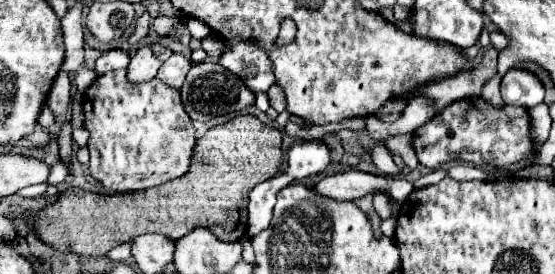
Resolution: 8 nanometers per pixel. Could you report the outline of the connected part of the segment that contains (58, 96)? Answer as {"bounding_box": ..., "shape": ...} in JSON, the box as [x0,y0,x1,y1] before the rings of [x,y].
{"bounding_box":[46,72,70,120],"shape":[[[58,72],[58,76],[54,78],[46,104],[56,118],[62,120],[66,116],[68,106],[70,106],[70,78],[66,72]]]}

